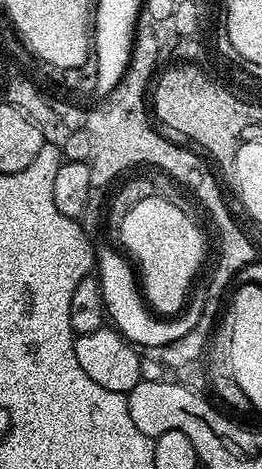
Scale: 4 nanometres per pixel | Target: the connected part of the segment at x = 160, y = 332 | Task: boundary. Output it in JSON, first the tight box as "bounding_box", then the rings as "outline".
{"bounding_box":[96,237,205,345],"outline":[[[115,237],[113,241],[114,243],[106,242],[100,246],[96,254],[96,270],[102,284],[102,299],[106,301],[106,309],[112,322],[114,318],[113,325],[123,338],[137,345],[162,345],[180,339],[180,336],[184,336],[199,320],[205,306],[205,293],[191,293],[182,309],[173,316],[159,316],[151,312],[140,289],[140,264],[133,262],[132,252],[125,247],[122,238]]]}

